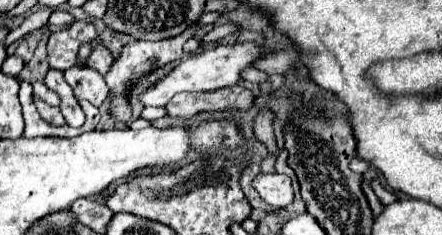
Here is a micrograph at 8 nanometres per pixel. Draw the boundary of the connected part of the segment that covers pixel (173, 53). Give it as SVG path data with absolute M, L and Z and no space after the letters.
M182 33L182 35L176 35L176 37L162 39L162 41L137 40L124 45L120 59L116 59L114 65L112 65L112 69L106 73L106 85L110 87L110 91L112 91L112 95L114 95L114 99L112 99L112 115L116 117L116 121L128 123L130 117L132 117L130 105L128 105L128 101L126 101L126 97L124 97L124 93L126 93L126 89L128 89L128 85L124 85L124 81L128 83L130 79L138 79L138 77L142 77L144 73L151 72L152 67L160 67L160 65L166 65L166 63L172 63L172 61L180 59L183 54L183 45L186 43L186 39L188 39L188 37Z

